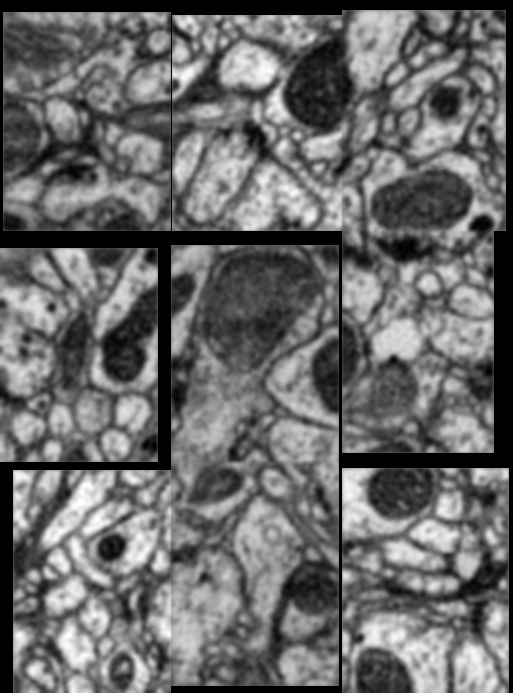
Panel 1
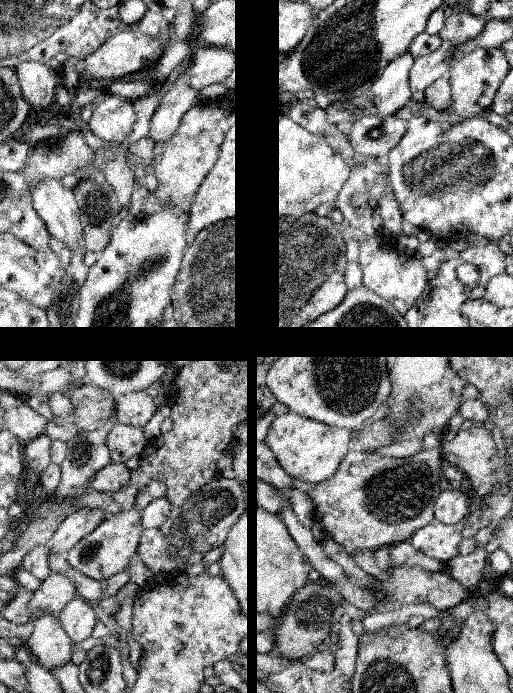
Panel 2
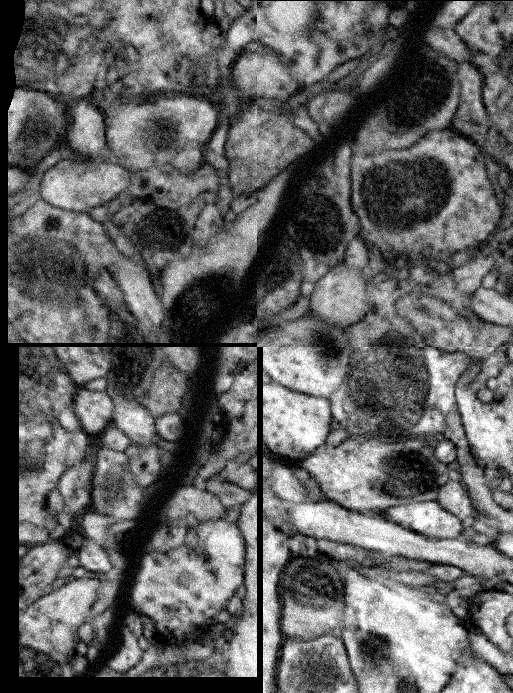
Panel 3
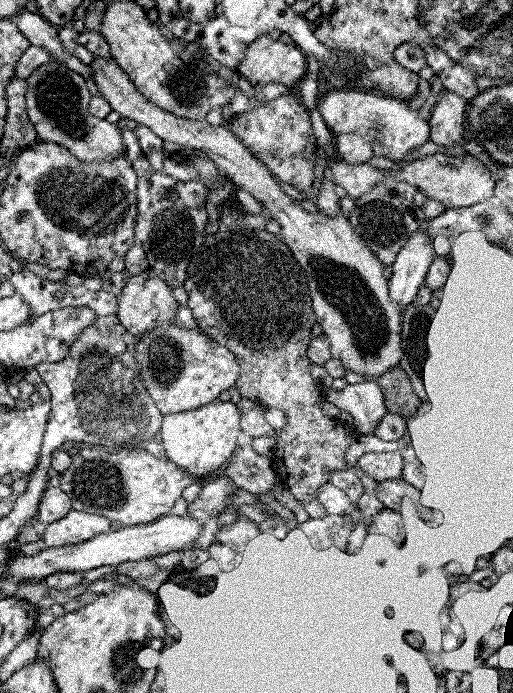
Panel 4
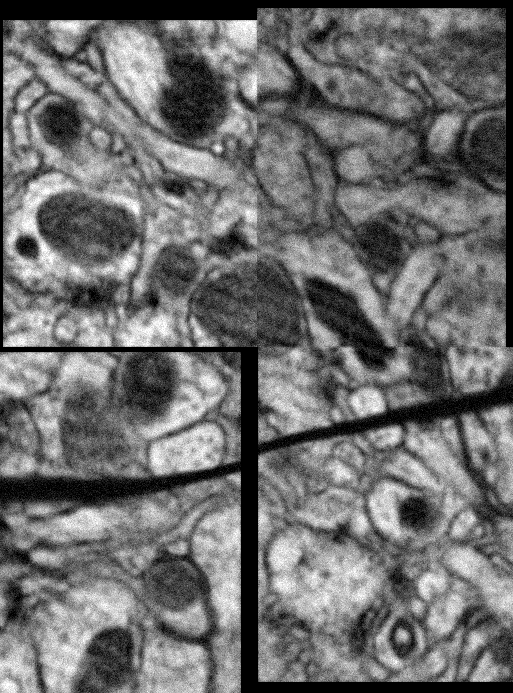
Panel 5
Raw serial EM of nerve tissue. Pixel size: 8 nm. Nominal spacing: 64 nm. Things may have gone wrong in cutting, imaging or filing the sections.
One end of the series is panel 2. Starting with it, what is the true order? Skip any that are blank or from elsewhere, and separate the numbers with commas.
2, 1, 5, 4, 3

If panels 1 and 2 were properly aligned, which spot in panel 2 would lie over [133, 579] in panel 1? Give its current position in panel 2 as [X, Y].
[111, 586]

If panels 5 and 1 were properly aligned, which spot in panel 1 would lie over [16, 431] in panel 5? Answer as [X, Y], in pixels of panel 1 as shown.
[463, 383]

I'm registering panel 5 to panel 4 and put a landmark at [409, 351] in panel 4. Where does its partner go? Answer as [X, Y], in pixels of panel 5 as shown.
[413, 361]

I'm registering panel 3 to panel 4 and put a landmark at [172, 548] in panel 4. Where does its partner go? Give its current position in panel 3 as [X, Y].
[325, 536]

